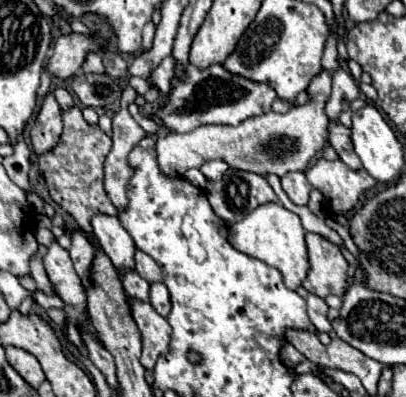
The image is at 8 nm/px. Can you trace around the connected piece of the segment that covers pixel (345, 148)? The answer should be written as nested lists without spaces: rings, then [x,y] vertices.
[[[329,122],[329,144],[335,148],[339,158],[351,168],[359,170],[359,156],[355,156],[353,144],[351,144],[351,130],[343,126],[341,122]]]

